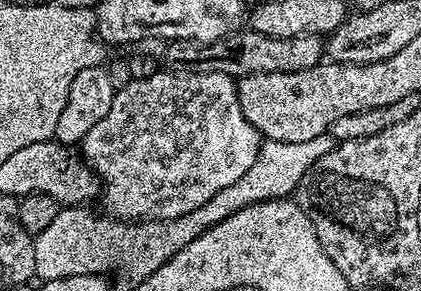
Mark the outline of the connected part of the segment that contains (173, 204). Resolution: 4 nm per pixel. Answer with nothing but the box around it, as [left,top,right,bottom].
[79,68,262,220]

